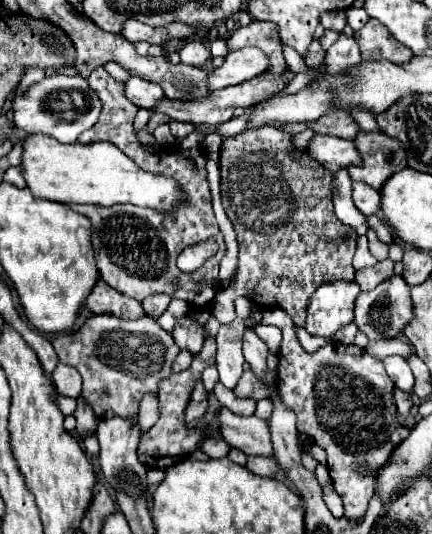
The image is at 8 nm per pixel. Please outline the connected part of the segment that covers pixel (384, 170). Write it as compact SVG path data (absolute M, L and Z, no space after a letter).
M359 132L355 144L361 150L363 166L349 168L349 174L357 182L365 182L381 192L387 178L407 168L407 156L399 140L389 138L383 132Z

